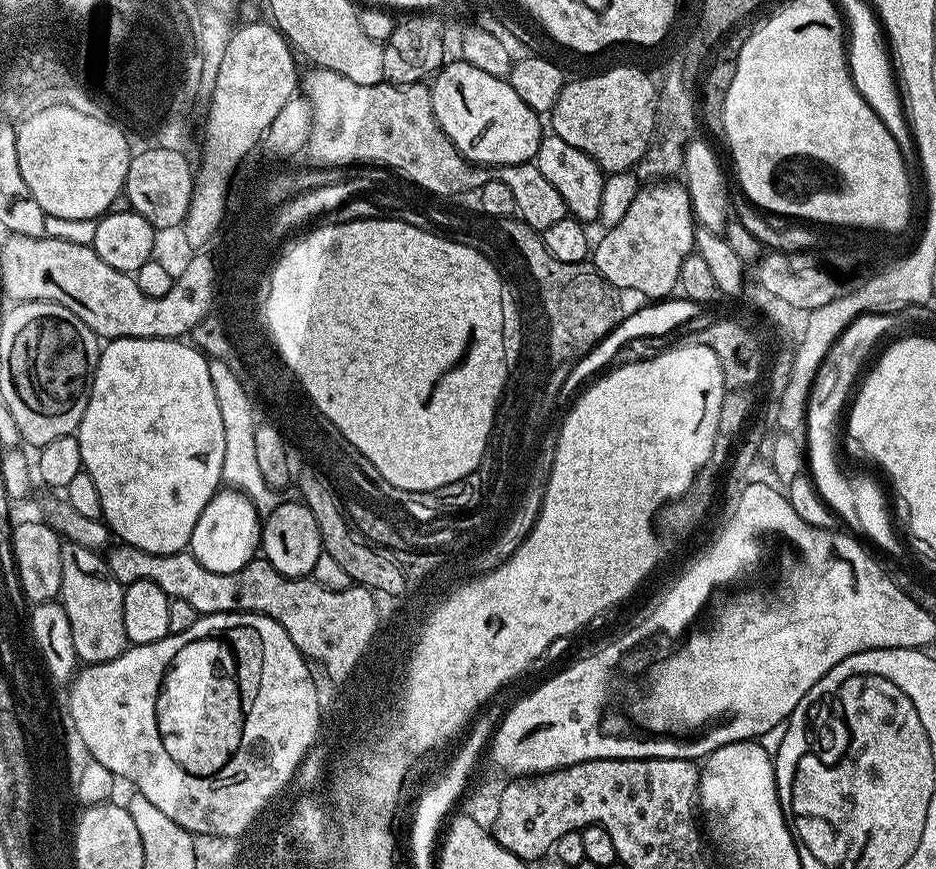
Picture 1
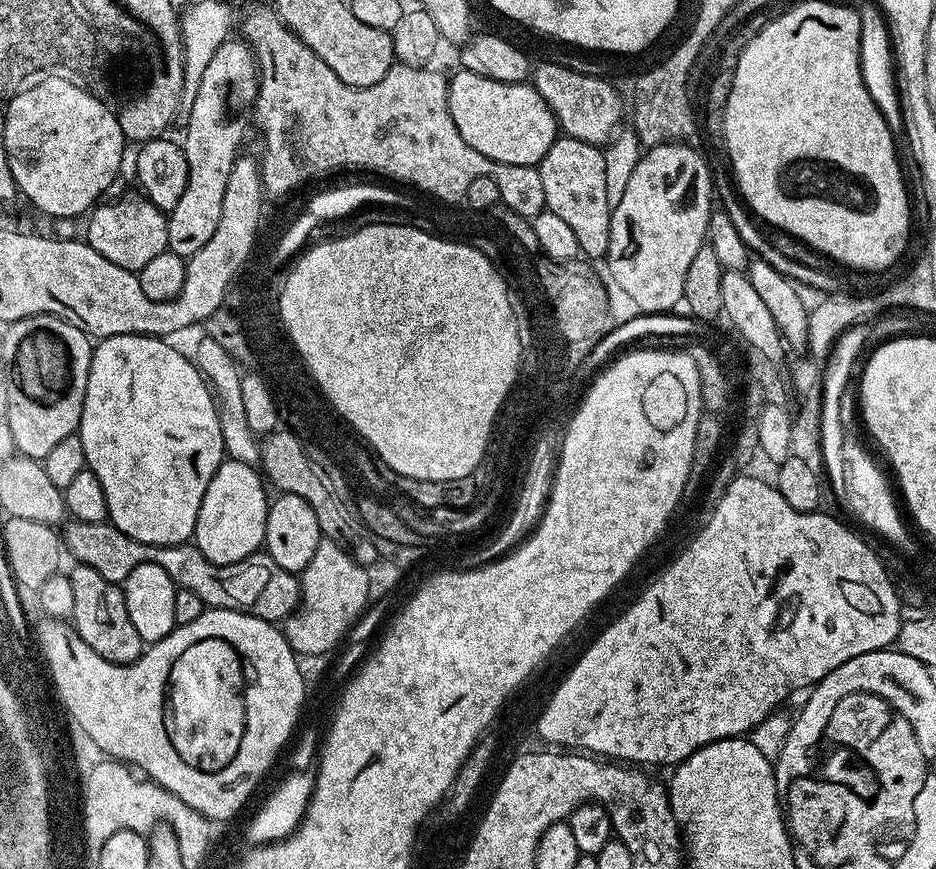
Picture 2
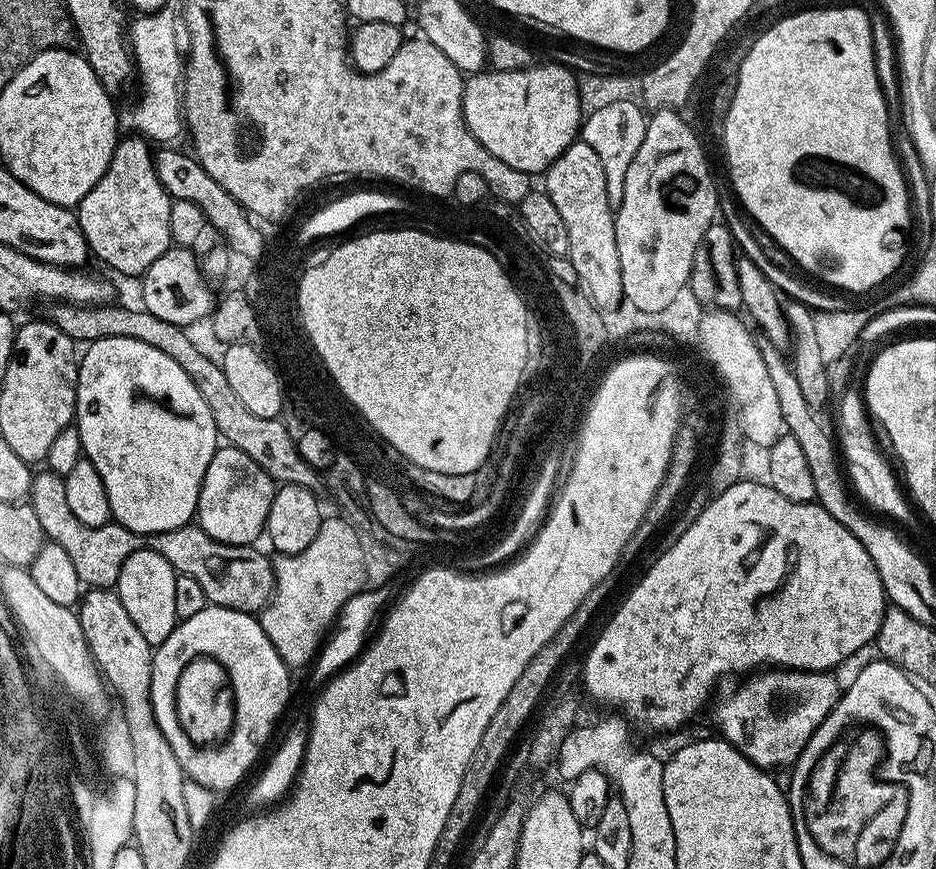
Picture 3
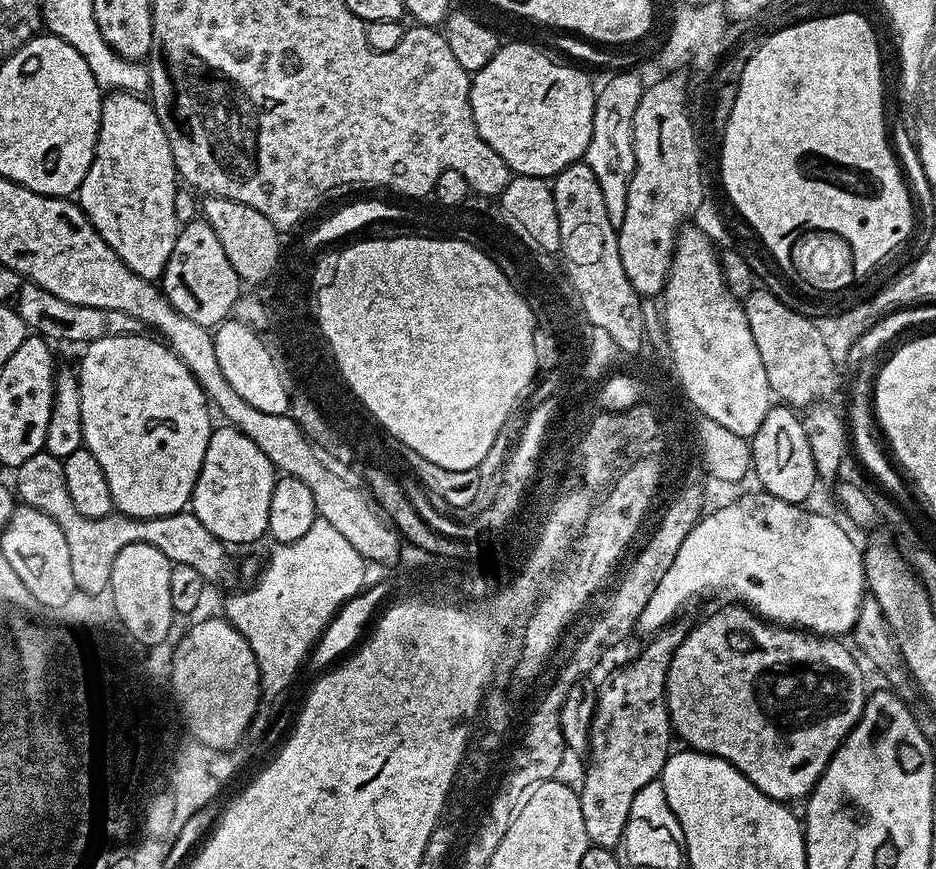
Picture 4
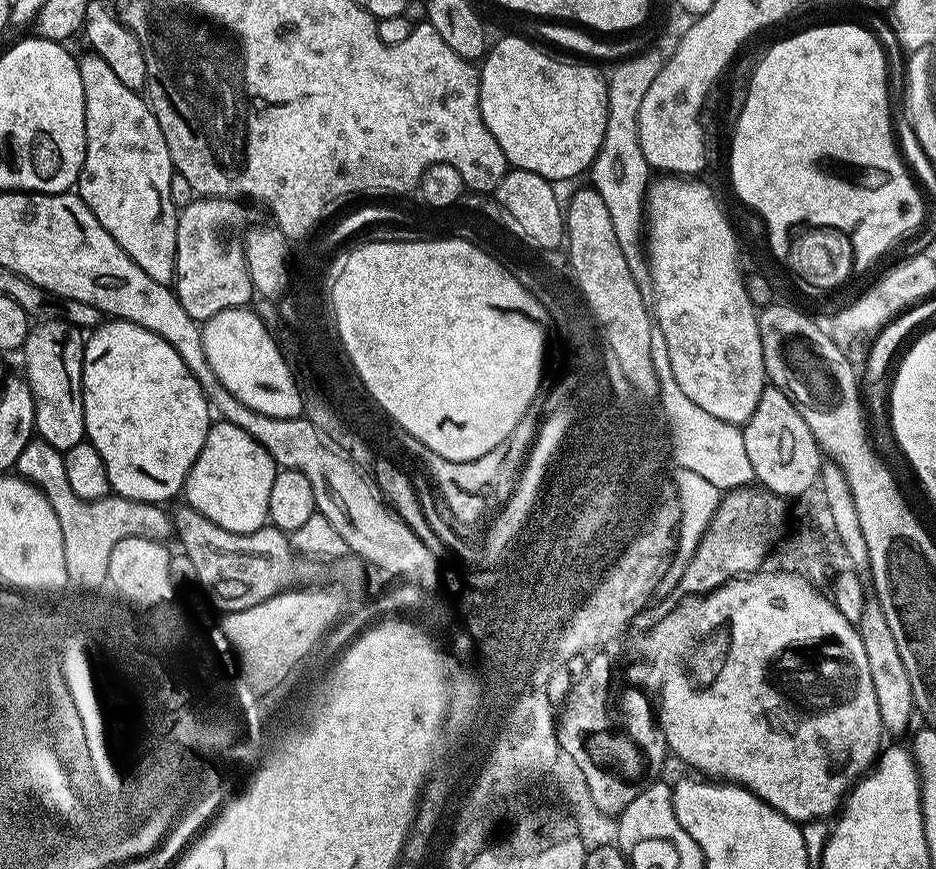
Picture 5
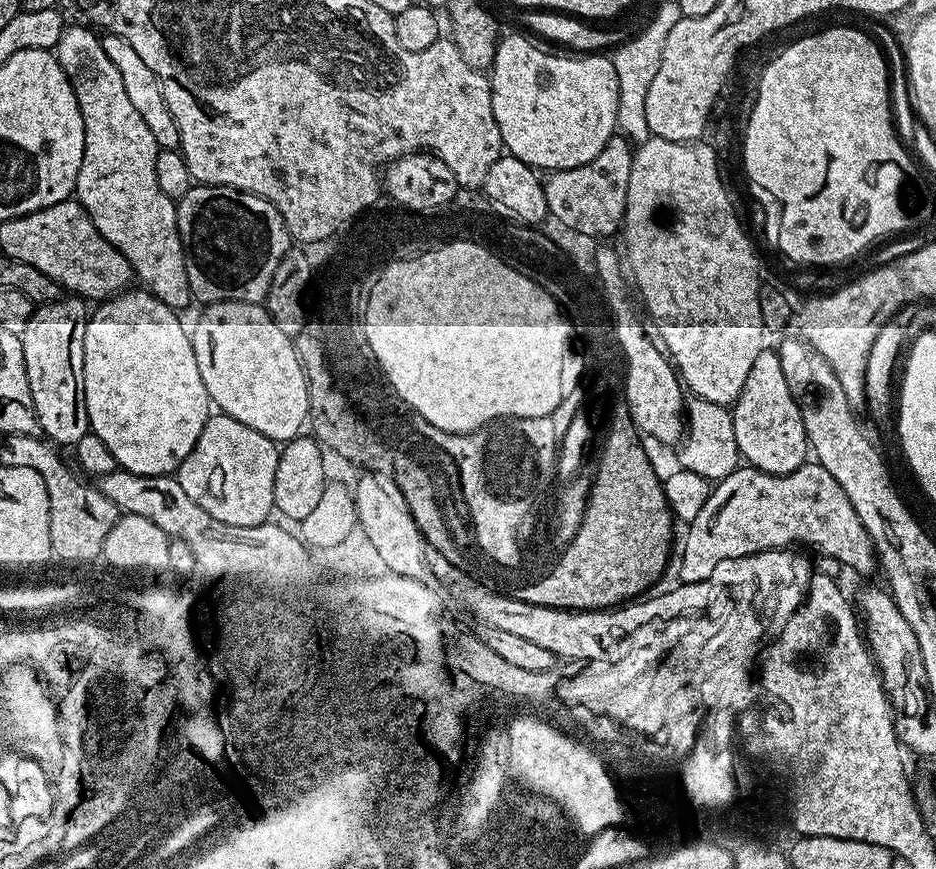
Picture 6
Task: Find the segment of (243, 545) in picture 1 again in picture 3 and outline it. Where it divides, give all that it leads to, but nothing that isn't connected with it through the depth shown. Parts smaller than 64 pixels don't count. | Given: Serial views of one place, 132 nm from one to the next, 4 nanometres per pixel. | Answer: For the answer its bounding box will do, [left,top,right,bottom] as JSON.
[196,446,274,545]

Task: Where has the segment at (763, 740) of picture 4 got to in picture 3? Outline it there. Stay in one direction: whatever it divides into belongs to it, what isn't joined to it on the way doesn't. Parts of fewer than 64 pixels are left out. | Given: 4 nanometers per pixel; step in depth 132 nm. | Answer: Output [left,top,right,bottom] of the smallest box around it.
[715,666,842,770]

